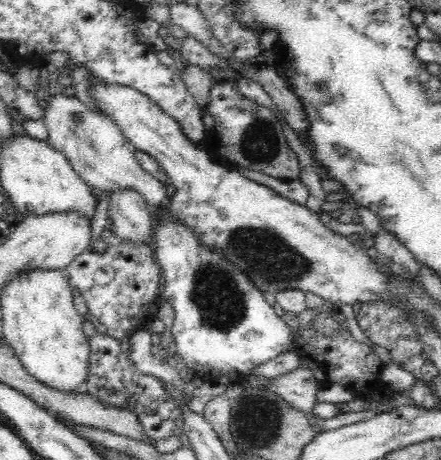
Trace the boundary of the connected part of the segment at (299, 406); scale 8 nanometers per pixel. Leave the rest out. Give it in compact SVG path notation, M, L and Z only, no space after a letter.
M297 368L277 378L269 378L262 388L275 392L289 407L307 414L308 419L311 419L317 417L308 412L311 413L318 404L316 395L320 387L308 368Z

